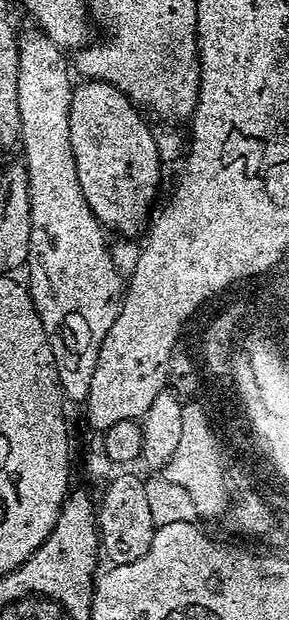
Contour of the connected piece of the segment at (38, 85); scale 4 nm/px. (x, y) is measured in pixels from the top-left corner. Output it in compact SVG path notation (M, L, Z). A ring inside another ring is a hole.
M40 29L32 30L25 32L22 30L18 38L19 69L21 70L19 73L19 110L22 117L20 146L23 150L25 149L23 162L25 171L29 174L29 196L31 197L31 245L29 246L29 262L27 264L27 272L29 271L27 290L29 296L33 298L33 304L43 321L43 329L49 338L51 353L57 366L57 376L61 382L61 390L64 391L66 400L70 404L77 403L77 405L81 405L84 404L89 395L91 377L95 377L95 365L99 361L99 349L103 345L111 325L115 325L115 317L119 317L121 312L121 301L125 298L127 283L113 260L110 240L105 240L105 235L107 236L106 228L97 220L95 213L91 213L91 209L87 205L87 197L83 197L83 189L79 189L79 173L75 173L75 153L71 153L69 114L71 113L71 97L73 96L75 79L71 74L70 60L69 63L65 60L66 52L59 45L55 45L55 41L51 41L51 37L47 37L44 31Z

